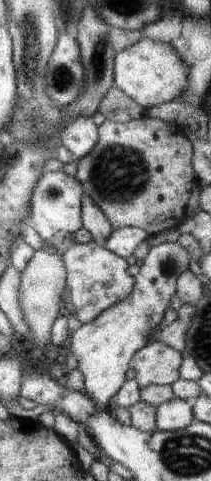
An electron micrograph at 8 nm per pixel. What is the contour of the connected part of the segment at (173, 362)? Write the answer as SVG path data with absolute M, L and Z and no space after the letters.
M153 342L141 347L130 362L141 389L149 385L172 385L180 378L181 363L182 354L178 350Z

